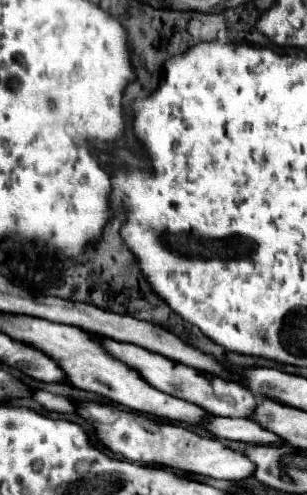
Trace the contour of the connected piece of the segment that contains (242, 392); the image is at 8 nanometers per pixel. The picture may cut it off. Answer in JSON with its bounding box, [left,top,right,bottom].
[107,340,257,418]

